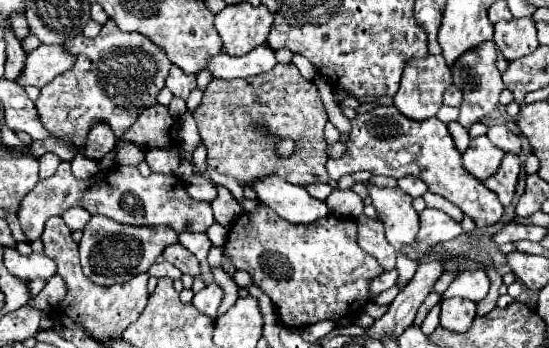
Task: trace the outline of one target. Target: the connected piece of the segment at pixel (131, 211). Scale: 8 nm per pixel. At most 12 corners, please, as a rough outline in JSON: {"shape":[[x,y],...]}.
{"shape":[[61,162],[19,206],[29,242],[81,206],[131,226],[207,232],[211,204],[181,178],[137,168],[85,180]]}

